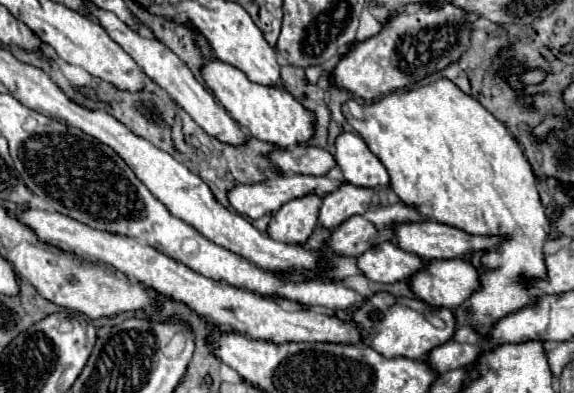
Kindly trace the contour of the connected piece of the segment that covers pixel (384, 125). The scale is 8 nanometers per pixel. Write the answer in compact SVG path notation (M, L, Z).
M440 79L432 85L424 85L406 93L388 93L374 105L358 105L352 99L344 103L342 111L348 123L364 137L370 151L384 163L390 175L390 187L404 205L420 211L432 221L452 225L470 235L502 237L494 249L472 251L468 259L480 275L480 289L476 289L468 299L472 329L488 339L496 321L514 311L520 311L520 307L536 307L538 299L534 297L530 283L534 279L548 279L542 251L548 217L538 195L536 175L504 123L486 111L476 99L462 93L448 79Z

